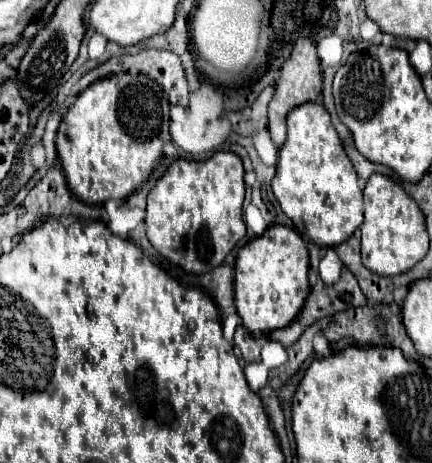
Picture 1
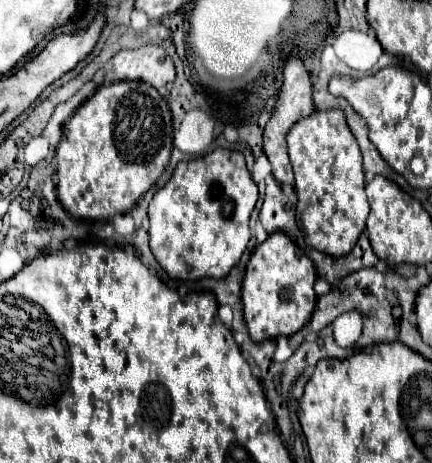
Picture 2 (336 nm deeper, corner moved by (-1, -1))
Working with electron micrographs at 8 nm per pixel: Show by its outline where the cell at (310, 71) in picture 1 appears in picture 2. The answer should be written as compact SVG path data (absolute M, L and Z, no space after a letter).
M291 57L287 61L287 65L285 65L285 71L283 71L283 87L279 91L279 99L277 99L275 111L273 111L269 123L265 125L265 131L263 131L263 149L265 149L265 155L269 157L269 161L273 165L275 179L283 187L291 187L293 185L293 169L291 169L291 161L289 161L289 155L287 155L285 135L291 129L293 123L297 123L303 117L309 117L313 111L315 111L315 105L313 105L313 85L311 85L309 71L305 69L305 65L303 65L301 59Z

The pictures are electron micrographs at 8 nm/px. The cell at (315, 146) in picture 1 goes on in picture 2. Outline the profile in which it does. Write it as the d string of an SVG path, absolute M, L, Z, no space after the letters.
M315 111L311 117L297 121L291 133L287 133L287 145L299 199L295 215L305 231L305 243L331 257L347 255L365 229L369 201L365 195L361 151L345 123L343 111Z

